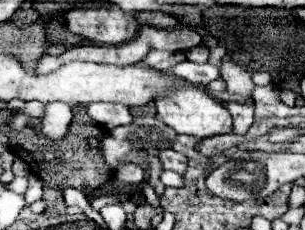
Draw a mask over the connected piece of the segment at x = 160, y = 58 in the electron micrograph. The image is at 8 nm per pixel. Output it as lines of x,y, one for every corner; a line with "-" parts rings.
152,50
150,54
146,54
146,58
142,60
146,66
158,70
158,72
170,72
170,66
174,62
180,62
180,60
186,60
184,54
176,52
176,54
170,54
170,52
160,52
160,50

